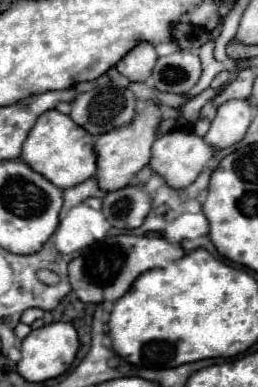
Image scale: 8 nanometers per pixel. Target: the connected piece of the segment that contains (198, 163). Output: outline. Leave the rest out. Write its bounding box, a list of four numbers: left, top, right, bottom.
[150,128,214,188]

